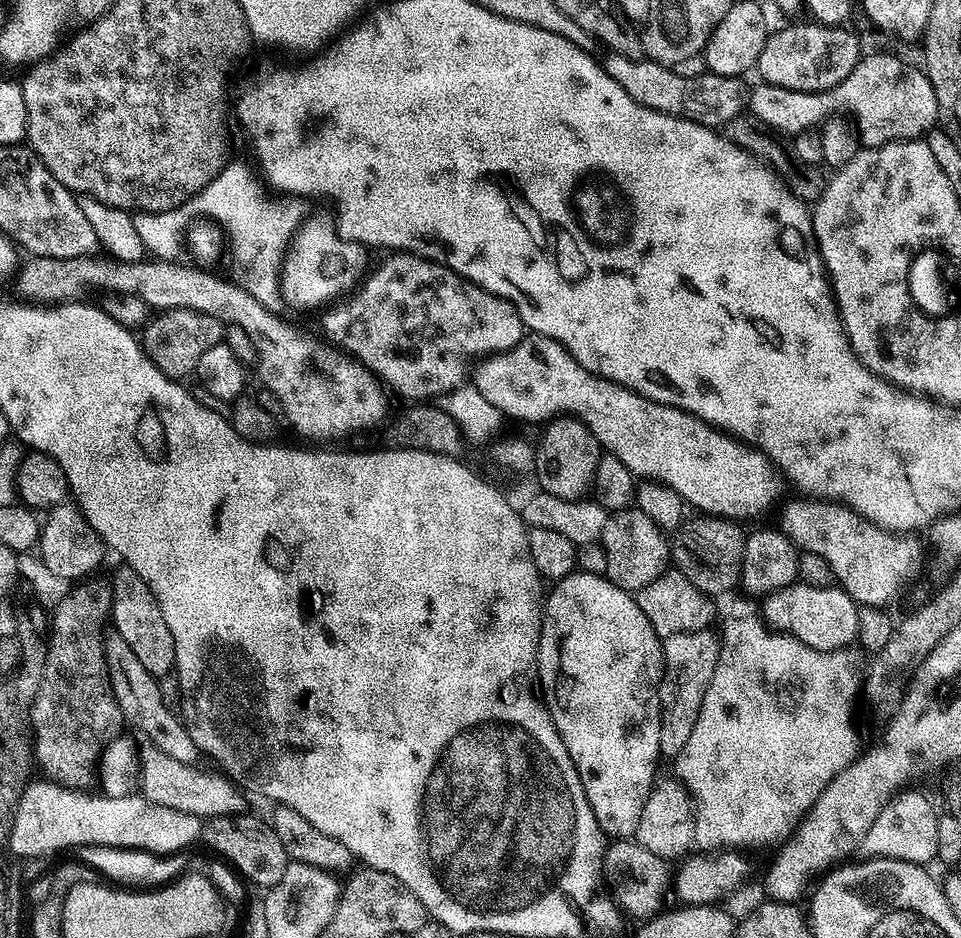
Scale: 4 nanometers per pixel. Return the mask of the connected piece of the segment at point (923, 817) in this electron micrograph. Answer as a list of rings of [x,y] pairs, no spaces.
[[[908,791],[897,792],[878,814],[878,818],[874,818],[874,826],[866,830],[866,838],[862,838],[860,843],[858,852],[861,857],[901,860],[921,866],[931,865],[936,860],[938,809],[922,793]]]

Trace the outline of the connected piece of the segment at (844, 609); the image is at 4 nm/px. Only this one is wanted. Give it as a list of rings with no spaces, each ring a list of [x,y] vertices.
[[[797,582],[763,597],[762,604],[762,619],[769,629],[798,638],[814,650],[838,652],[857,639],[859,607],[839,586],[815,588]]]

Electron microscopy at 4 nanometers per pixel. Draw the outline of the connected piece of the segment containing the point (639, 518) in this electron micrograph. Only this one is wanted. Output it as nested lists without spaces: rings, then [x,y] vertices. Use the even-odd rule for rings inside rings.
[[[635,506],[611,513],[598,543],[606,550],[604,575],[623,592],[634,594],[642,590],[642,586],[654,582],[654,578],[662,575],[670,564],[669,537],[664,529],[650,522],[650,518],[646,518],[646,514],[642,514]]]

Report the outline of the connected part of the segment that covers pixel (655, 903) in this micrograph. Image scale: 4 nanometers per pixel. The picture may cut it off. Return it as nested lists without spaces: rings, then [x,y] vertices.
[[[616,838],[607,845],[604,851],[604,872],[607,875],[612,875],[612,884],[616,887],[615,903],[621,909],[624,907],[630,915],[637,916],[637,921],[649,920],[651,916],[657,916],[658,913],[665,911],[666,904],[664,904],[664,899],[670,896],[670,889],[674,884],[673,865],[667,860],[658,858],[658,854],[650,854],[650,850],[646,850],[643,846],[636,843],[635,839]]]

